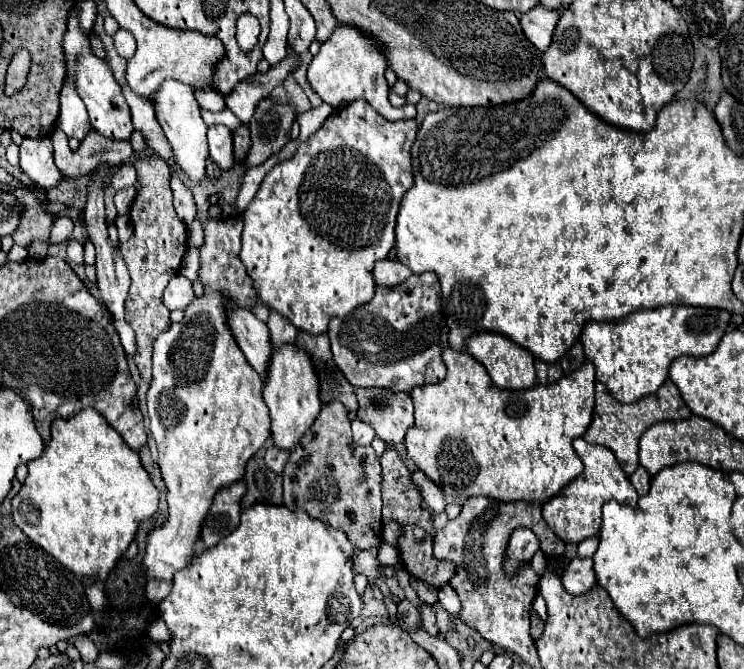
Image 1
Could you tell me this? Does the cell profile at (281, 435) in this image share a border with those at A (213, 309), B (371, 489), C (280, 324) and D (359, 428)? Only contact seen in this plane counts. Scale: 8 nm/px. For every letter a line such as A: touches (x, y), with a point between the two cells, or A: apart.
A: touches (267, 407)
B: touches (307, 430)
C: touches (284, 344)
D: apart

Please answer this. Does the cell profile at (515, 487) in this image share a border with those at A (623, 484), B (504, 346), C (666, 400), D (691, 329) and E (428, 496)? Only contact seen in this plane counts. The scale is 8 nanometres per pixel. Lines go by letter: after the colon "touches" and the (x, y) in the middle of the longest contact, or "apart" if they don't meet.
A: touches (573, 478)
B: touches (490, 375)
C: touches (592, 411)
D: touches (594, 368)
E: touches (440, 490)

